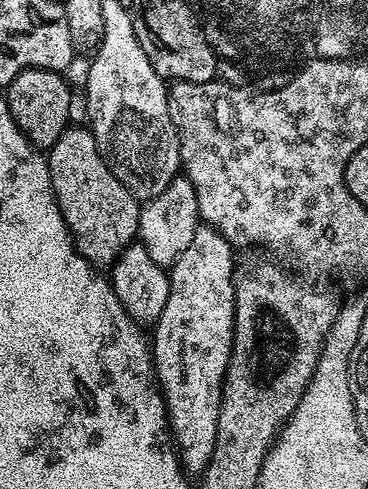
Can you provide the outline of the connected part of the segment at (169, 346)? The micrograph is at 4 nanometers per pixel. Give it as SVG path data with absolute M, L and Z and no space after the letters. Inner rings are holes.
M198 226L195 238L187 245L187 250L168 269L169 293L167 306L159 314L151 332L151 351L153 369L157 371L157 383L165 398L165 410L169 417L169 430L173 433L173 443L179 453L181 467L186 473L204 473L211 462L215 450L215 438L219 426L221 409L221 390L225 382L225 371L233 349L233 315L235 314L235 263L233 264L234 245L223 238L221 232L208 226Z

